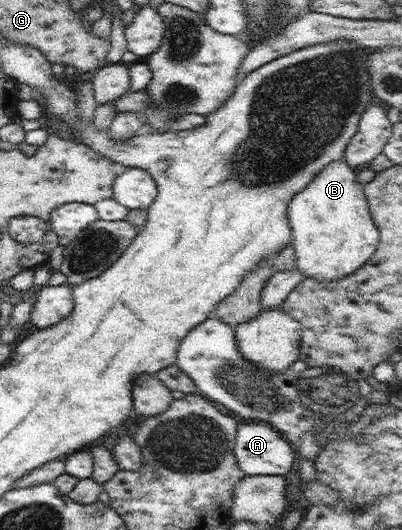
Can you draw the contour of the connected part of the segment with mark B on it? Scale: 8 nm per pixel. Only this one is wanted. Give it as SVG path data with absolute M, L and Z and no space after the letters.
M345 158L325 165L324 169L300 193L297 193L294 199L291 199L288 206L288 221L297 268L303 277L313 277L316 281L338 281L354 273L374 255L380 241L363 185L357 180L357 170L350 167Z

